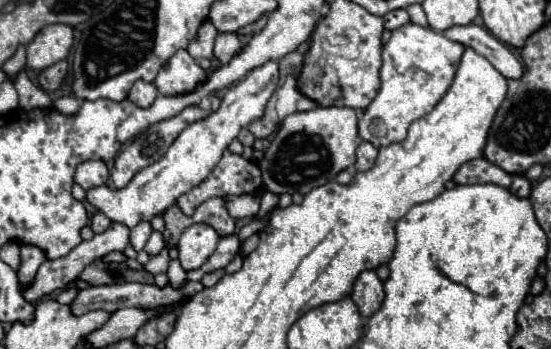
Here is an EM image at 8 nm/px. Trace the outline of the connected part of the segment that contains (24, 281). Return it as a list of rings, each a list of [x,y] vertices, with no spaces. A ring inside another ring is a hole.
[[[22,245],[22,265],[18,271],[20,285],[26,287],[32,281],[32,275],[36,275],[40,263],[46,261],[46,255],[38,247],[24,247]]]

